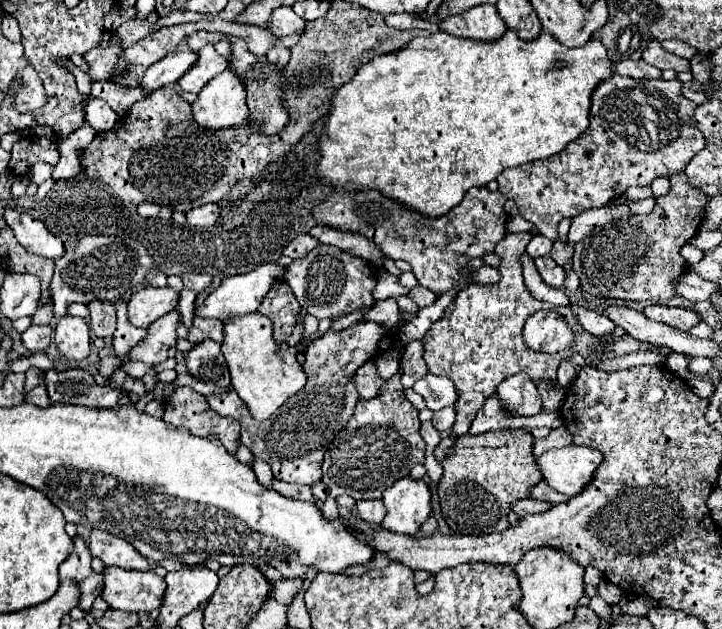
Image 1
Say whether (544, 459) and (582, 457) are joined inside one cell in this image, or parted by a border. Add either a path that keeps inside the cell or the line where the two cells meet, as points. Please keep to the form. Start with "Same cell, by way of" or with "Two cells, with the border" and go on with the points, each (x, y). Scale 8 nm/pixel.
Same cell, by way of (565, 466)

